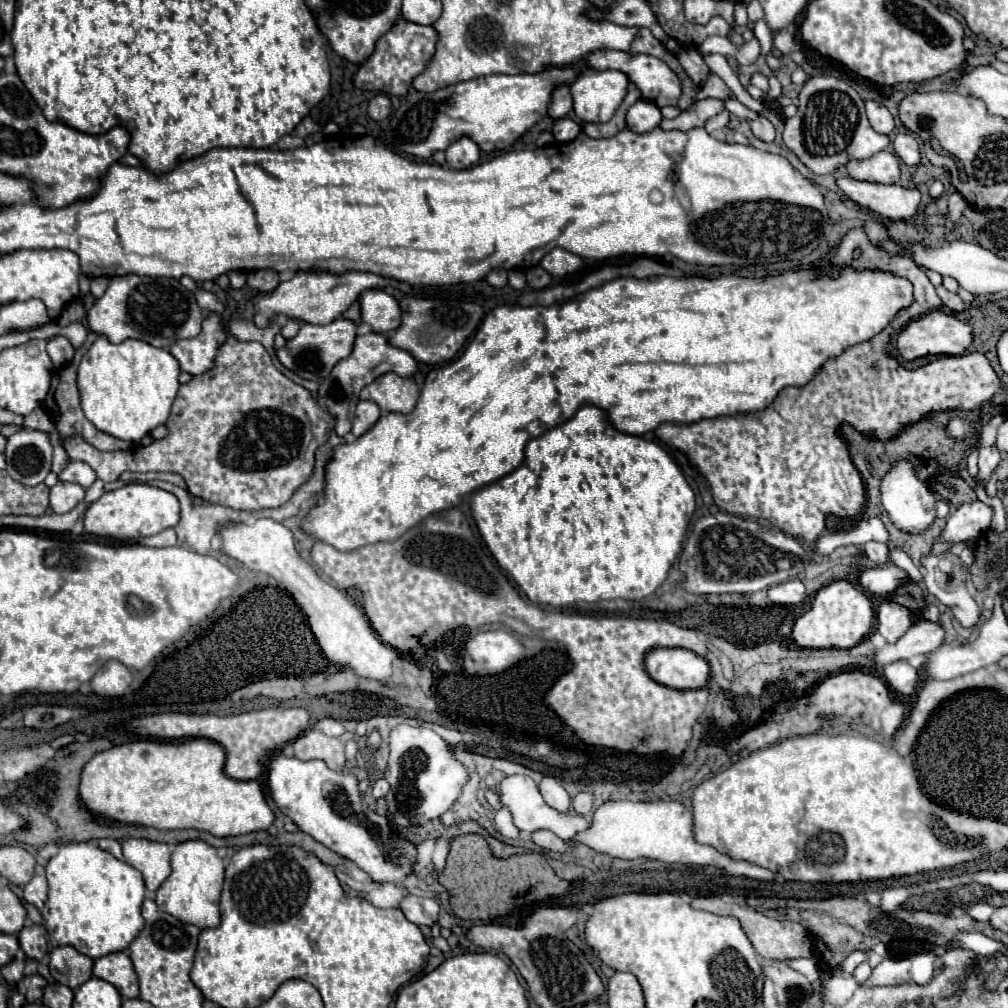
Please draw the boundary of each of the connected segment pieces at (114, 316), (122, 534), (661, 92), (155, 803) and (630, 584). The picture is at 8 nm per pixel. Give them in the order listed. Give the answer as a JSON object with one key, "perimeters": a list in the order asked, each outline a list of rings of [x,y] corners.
{"perimeters":[[[[140,275],[112,277],[106,293],[88,309],[86,321],[88,327],[108,337],[110,343],[122,343],[124,339],[140,339],[154,347],[168,349],[170,343],[178,339],[190,339],[198,335],[204,313],[198,307],[192,291],[180,285],[176,279],[154,279]]],[[[128,483],[120,489],[104,493],[98,501],[94,501],[84,515],[84,525],[92,535],[116,539],[140,539],[156,535],[168,527],[174,527],[178,519],[180,505],[172,493],[146,483]]],[[[594,51],[586,57],[586,67],[594,67],[600,71],[618,69],[618,71],[626,73],[628,79],[632,83],[636,83],[636,87],[642,91],[642,97],[652,103],[658,103],[658,107],[676,105],[678,97],[682,95],[682,85],[680,85],[678,75],[662,59],[652,57],[652,55],[630,55],[624,51]]],[[[138,739],[132,743],[124,743],[118,747],[112,747],[108,751],[102,751],[98,755],[94,755],[84,771],[82,771],[82,799],[86,799],[86,807],[90,807],[90,811],[96,811],[98,815],[106,815],[112,821],[120,821],[120,823],[138,823],[138,825],[148,825],[154,829],[200,829],[200,831],[208,831],[216,837],[228,837],[228,835],[244,835],[244,833],[252,833],[252,831],[262,831],[268,829],[274,823],[274,811],[270,809],[266,795],[260,787],[258,781],[236,781],[230,779],[224,773],[224,763],[226,763],[226,753],[222,749],[222,745],[210,741],[210,739],[186,739],[186,741],[152,741],[152,739]]],[[[586,405],[586,407],[578,409],[578,413],[572,419],[568,419],[566,423],[542,433],[540,437],[530,439],[530,443],[524,449],[524,463],[516,471],[512,471],[510,475],[500,479],[498,483],[486,485],[480,491],[476,491],[472,495],[470,507],[472,507],[472,515],[476,519],[478,531],[484,537],[494,559],[498,561],[498,565],[504,571],[508,571],[514,577],[514,581],[528,595],[528,599],[532,603],[540,603],[540,605],[564,607],[564,605],[582,603],[582,601],[584,603],[610,601],[610,599],[636,601],[636,599],[642,599],[642,597],[654,593],[662,585],[662,581],[668,577],[672,563],[676,561],[676,557],[682,551],[682,541],[684,541],[688,523],[694,515],[696,501],[694,501],[694,491],[690,489],[682,471],[678,469],[678,465],[674,463],[674,459],[664,446],[657,441],[650,441],[644,437],[626,435],[626,433],[616,431],[610,425],[610,421],[606,419],[606,413],[602,409]]]]}

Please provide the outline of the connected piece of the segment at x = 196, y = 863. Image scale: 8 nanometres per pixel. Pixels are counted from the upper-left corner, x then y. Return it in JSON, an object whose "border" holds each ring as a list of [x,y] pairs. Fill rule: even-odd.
{"border":[[[184,841],[178,843],[172,853],[172,873],[156,891],[156,905],[182,919],[184,923],[192,923],[200,929],[218,927],[220,925],[220,891],[224,883],[224,863],[218,857],[216,849],[204,841]]]}

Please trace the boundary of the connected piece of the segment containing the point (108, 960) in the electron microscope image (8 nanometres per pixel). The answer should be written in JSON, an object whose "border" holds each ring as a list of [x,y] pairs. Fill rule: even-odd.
{"border":[[[110,953],[94,961],[94,977],[112,983],[124,999],[134,999],[140,995],[138,977],[128,953]]]}

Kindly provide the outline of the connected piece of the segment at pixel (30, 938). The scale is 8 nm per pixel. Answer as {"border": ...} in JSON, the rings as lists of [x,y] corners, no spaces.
{"border":[[[42,925],[24,927],[24,929],[18,933],[18,941],[20,941],[22,951],[24,951],[26,957],[30,957],[30,959],[40,961],[40,959],[44,959],[46,953],[48,953],[48,941],[46,941],[44,927],[42,927]]]}

